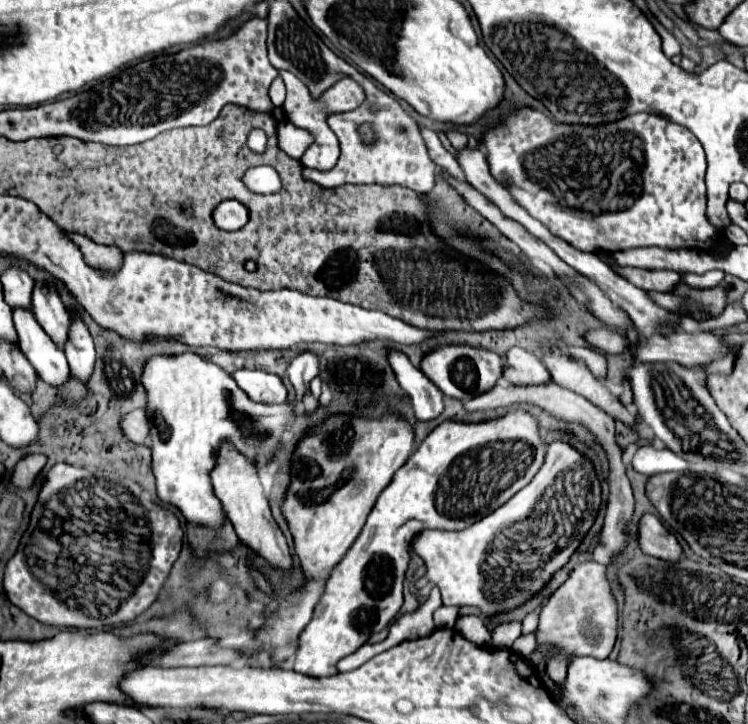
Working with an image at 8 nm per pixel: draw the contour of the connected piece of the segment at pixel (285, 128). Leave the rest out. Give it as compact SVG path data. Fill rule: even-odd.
M279 122L277 134L279 134L279 148L297 160L301 158L303 150L307 150L309 144L313 142L313 136L309 136L307 130L291 126L289 122Z

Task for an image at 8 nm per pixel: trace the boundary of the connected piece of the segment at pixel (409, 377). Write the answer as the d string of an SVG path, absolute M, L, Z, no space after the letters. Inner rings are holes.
M387 348L387 360L397 376L397 382L409 394L415 408L415 416L423 422L437 418L443 410L441 390L419 368L415 368L403 352Z

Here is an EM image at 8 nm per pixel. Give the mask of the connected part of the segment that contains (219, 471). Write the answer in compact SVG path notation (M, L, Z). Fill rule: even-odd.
M221 442L217 458L215 458L215 466L211 470L211 484L213 484L213 492L219 498L225 516L231 520L237 536L249 544L253 550L259 552L259 556L263 556L267 562L271 562L277 570L287 572L291 570L291 554L289 554L289 546L285 542L283 532L279 530L277 522L271 516L267 498L263 494L261 482L259 482L259 466L245 458L245 454L237 452L233 448L231 442Z

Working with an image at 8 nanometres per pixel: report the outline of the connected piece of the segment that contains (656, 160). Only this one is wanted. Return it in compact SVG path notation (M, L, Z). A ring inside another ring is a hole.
M519 106L499 120L493 130L487 130L479 144L485 150L493 178L507 186L513 200L545 224L553 236L581 252L615 254L643 246L711 252L723 238L721 230L705 214L707 160L703 146L689 128L681 128L681 124L669 122L663 116L641 112L601 126L585 126L561 124L549 120L541 110ZM615 164L621 164L621 174L613 170Z

